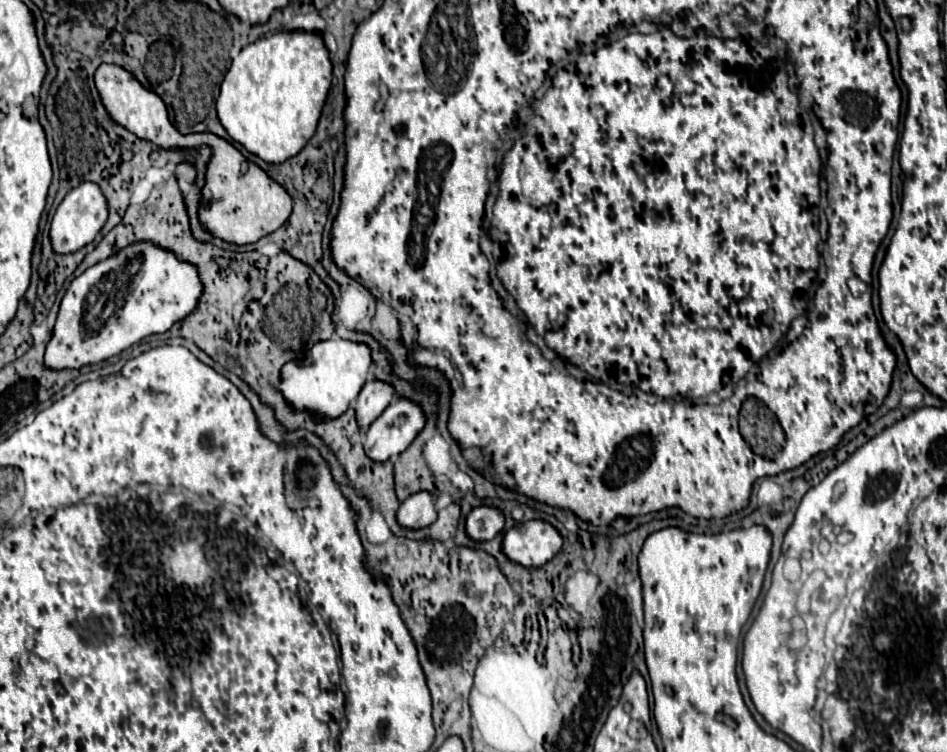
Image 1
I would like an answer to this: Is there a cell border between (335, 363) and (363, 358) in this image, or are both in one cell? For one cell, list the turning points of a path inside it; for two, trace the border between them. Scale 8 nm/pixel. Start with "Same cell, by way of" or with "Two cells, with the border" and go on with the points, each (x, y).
Same cell, by way of (354, 356)

